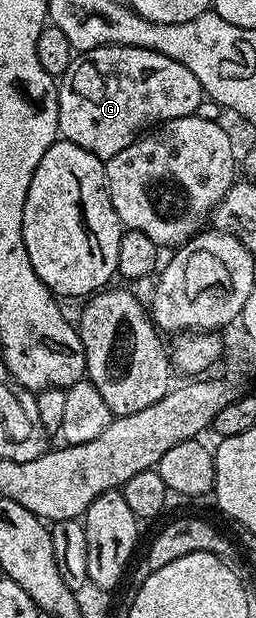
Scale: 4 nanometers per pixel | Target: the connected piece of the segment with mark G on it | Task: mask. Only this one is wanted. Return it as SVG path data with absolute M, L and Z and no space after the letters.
M113 45L79 52L66 69L66 73L59 76L58 90L60 135L74 145L82 145L82 149L105 161L122 153L122 149L126 149L126 145L135 141L145 129L155 128L171 119L197 114L201 110L202 92L198 77L194 77L194 73L190 73L186 65L170 61L170 57L162 53L141 47Z

